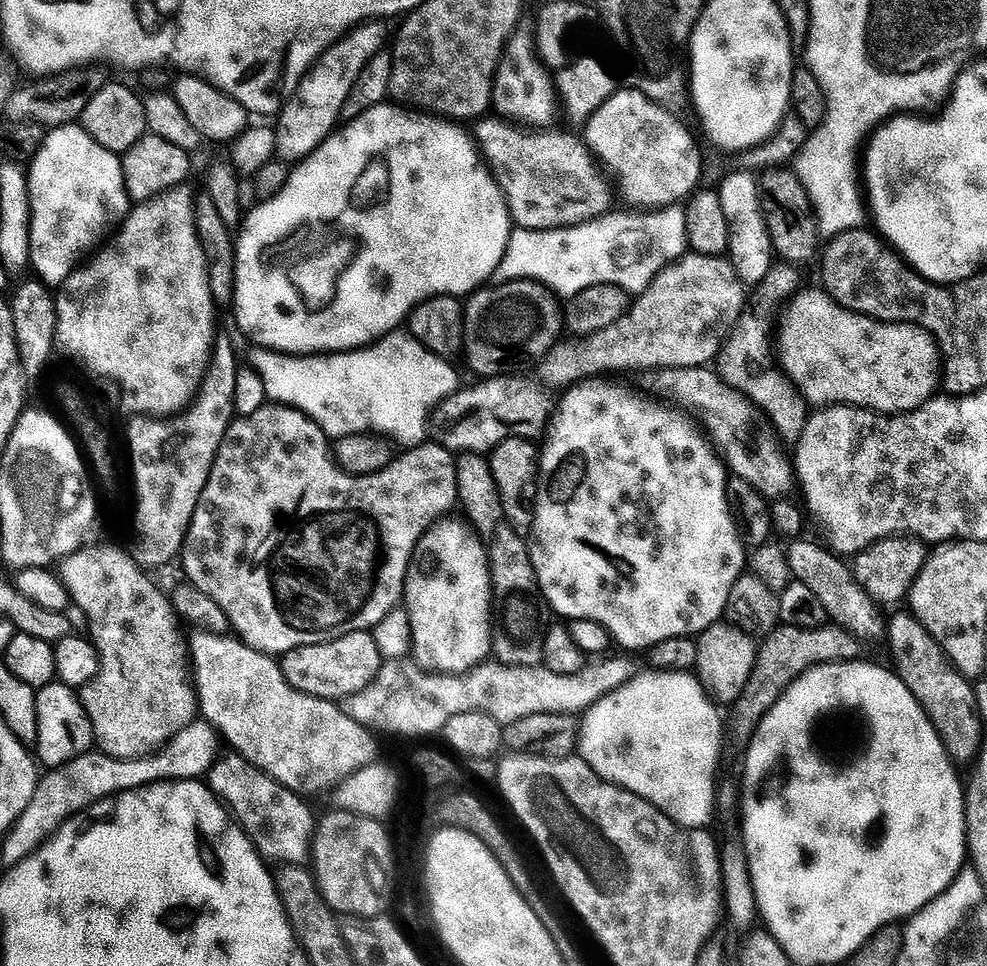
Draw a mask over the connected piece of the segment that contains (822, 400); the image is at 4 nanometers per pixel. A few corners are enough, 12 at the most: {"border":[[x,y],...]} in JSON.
{"border":[[823,290],[787,308],[782,366],[809,405],[899,414],[942,384],[919,324]]}

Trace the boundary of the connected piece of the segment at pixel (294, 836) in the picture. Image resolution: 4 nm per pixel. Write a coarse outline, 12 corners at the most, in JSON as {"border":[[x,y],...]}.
{"border":[[225,755],[210,787],[277,861],[307,865],[314,816],[289,788]]}

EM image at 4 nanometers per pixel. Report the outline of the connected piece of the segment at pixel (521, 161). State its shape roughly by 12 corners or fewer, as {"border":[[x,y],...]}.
{"border":[[494,118],[474,136],[515,227],[573,228],[613,207],[581,137]]}

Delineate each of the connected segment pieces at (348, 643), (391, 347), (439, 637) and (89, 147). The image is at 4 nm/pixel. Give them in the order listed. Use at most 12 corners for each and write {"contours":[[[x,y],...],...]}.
{"contours":[[[371,631],[302,646],[278,660],[293,693],[340,700],[382,663]],[[404,330],[351,352],[257,347],[269,401],[329,438],[425,443],[460,388]],[[463,519],[412,552],[412,648],[444,674],[492,652],[492,571]],[[51,129],[27,178],[31,267],[59,286],[128,215],[124,165]]]}

